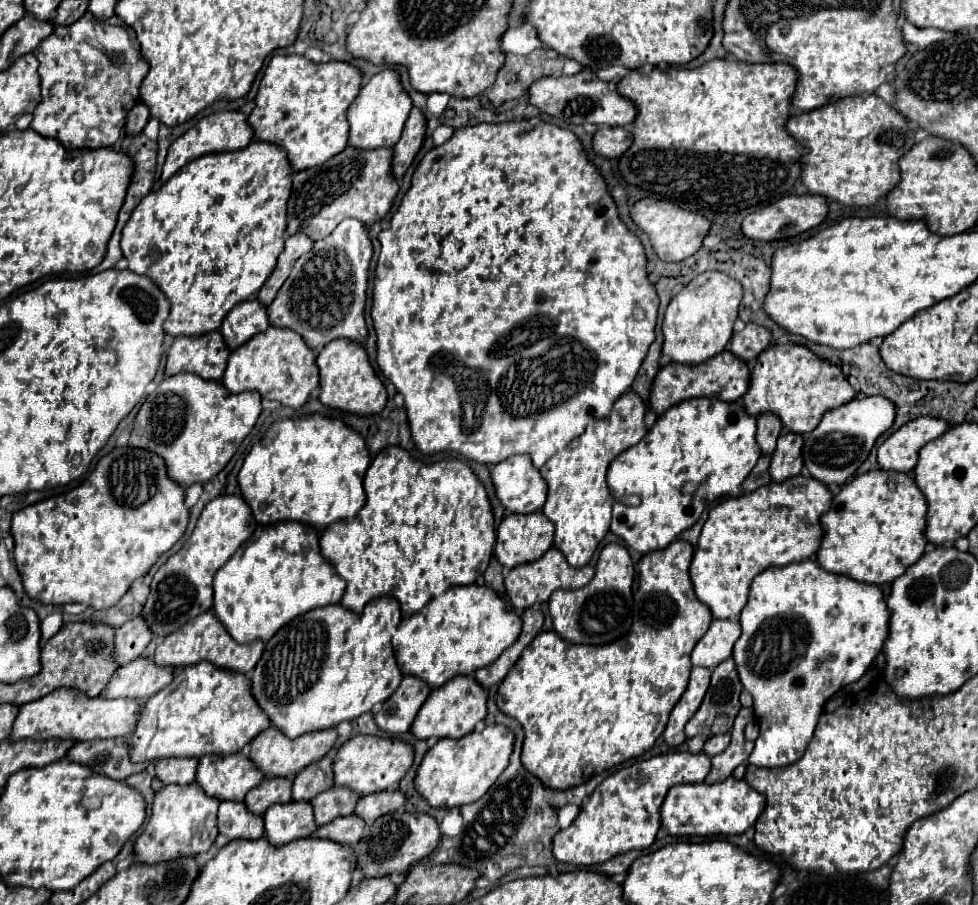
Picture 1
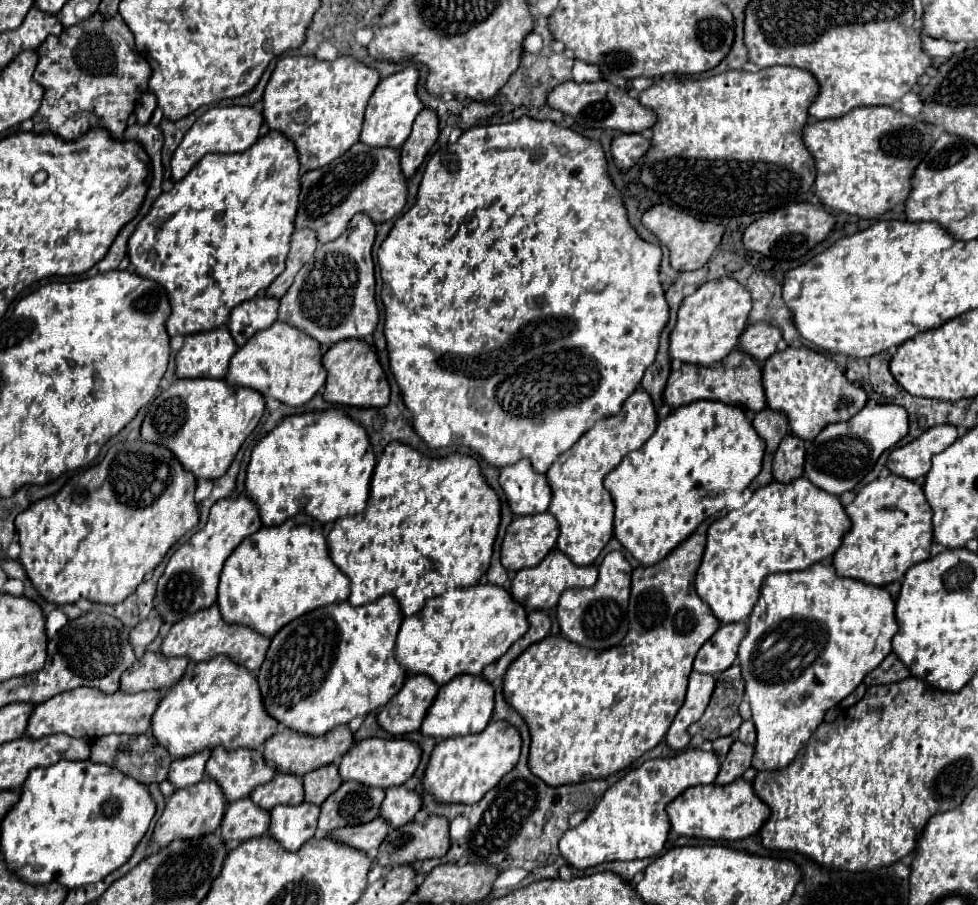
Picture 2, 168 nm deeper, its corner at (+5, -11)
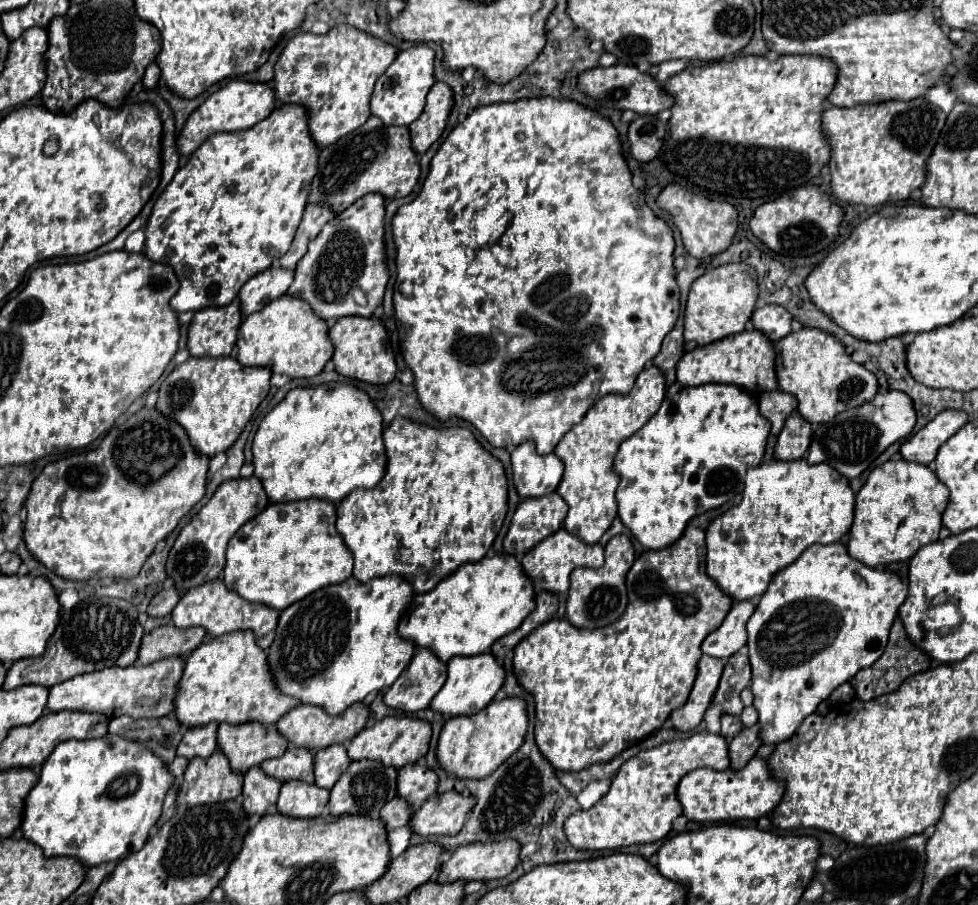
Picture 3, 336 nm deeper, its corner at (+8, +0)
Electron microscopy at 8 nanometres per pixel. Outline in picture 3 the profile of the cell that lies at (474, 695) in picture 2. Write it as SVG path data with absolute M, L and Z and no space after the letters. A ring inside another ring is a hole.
M479 654L477 658L457 656L457 658L453 658L453 662L447 662L447 680L445 680L443 688L437 692L437 696L431 700L429 708L443 716L477 714L493 700L493 696L501 688L503 680L505 680L505 672L491 654Z

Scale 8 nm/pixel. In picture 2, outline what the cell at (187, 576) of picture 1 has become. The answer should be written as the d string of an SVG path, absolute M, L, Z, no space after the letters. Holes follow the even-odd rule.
M246 495L238 497L226 497L220 499L212 505L210 509L210 519L204 529L196 531L188 543L180 545L174 555L170 557L164 575L158 581L158 613L164 617L166 623L176 623L180 621L186 613L194 613L198 609L210 607L216 603L216 589L218 589L218 579L220 571L224 567L224 561L228 555L252 533L256 533L262 527L258 507L252 499Z

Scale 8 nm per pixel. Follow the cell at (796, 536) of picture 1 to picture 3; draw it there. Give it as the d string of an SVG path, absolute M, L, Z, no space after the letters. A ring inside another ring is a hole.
M805 458L793 462L769 460L751 468L745 476L743 500L717 516L707 528L707 574L717 582L721 592L733 602L757 600L769 586L771 576L781 568L793 564L803 550L813 544L839 542L851 528L855 496L849 480L833 470L829 464L807 464Z

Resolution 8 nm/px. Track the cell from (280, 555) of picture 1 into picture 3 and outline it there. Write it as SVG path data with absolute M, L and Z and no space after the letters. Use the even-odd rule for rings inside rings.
M323 500L269 504L229 540L223 582L243 600L285 610L293 602L351 576L353 556L335 530L335 506Z

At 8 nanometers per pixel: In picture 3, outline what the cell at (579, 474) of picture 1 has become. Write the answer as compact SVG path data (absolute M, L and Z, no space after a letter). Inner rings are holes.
M647 364L647 368L637 376L635 386L627 396L609 394L597 400L589 408L581 424L573 426L553 450L553 454L557 454L557 458L565 464L565 472L557 488L557 494L569 506L563 526L569 534L577 536L585 544L597 544L617 516L617 474L613 474L613 458L619 450L619 444L649 422L649 418L659 410L663 398L665 378L659 368Z

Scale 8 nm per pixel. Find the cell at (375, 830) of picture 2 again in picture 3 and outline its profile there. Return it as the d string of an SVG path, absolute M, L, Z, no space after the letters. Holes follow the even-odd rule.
M393 798L393 802L387 802L381 808L381 820L383 820L387 832L393 828L399 828L399 826L407 826L409 818L411 818L411 808L401 798Z

